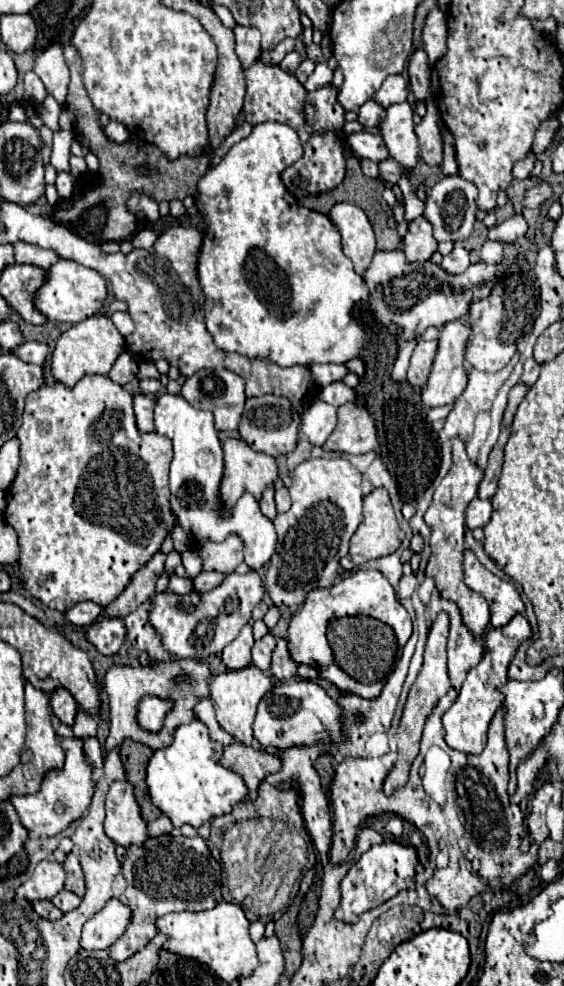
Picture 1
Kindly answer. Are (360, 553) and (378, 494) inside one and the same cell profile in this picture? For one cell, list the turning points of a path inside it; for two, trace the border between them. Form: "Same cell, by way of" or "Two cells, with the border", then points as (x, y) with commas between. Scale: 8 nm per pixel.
Same cell, by way of (379, 524)

